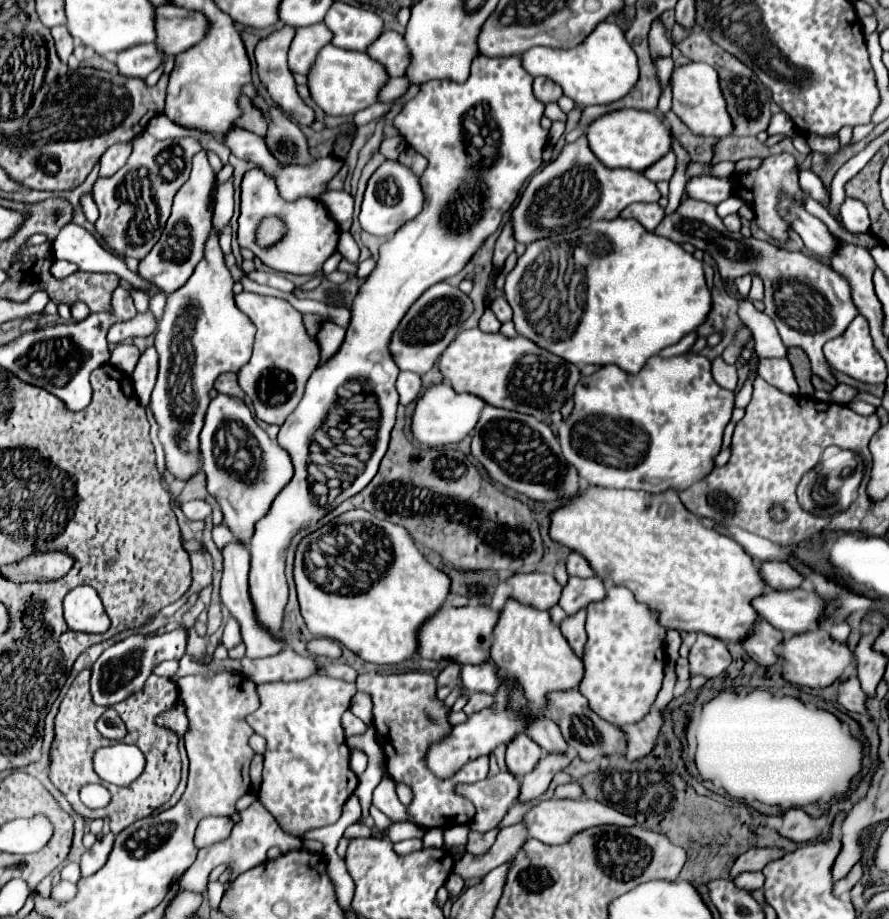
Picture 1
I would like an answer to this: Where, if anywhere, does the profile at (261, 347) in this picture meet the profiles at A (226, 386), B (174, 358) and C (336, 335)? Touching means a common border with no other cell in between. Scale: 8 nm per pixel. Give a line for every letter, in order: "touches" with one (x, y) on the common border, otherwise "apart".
A: touches (239, 384)
B: touches (254, 327)
C: touches (319, 350)

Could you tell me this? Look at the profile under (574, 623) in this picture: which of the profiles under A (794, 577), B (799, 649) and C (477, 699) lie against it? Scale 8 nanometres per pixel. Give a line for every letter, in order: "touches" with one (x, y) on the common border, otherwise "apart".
A: apart
B: apart
C: apart

